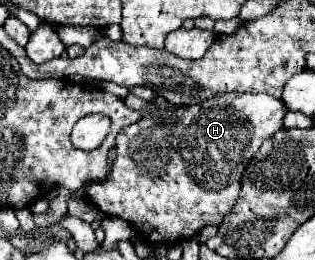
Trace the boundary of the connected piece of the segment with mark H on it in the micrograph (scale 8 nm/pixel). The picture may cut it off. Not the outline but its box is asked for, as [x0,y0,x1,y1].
[87,92,287,242]

